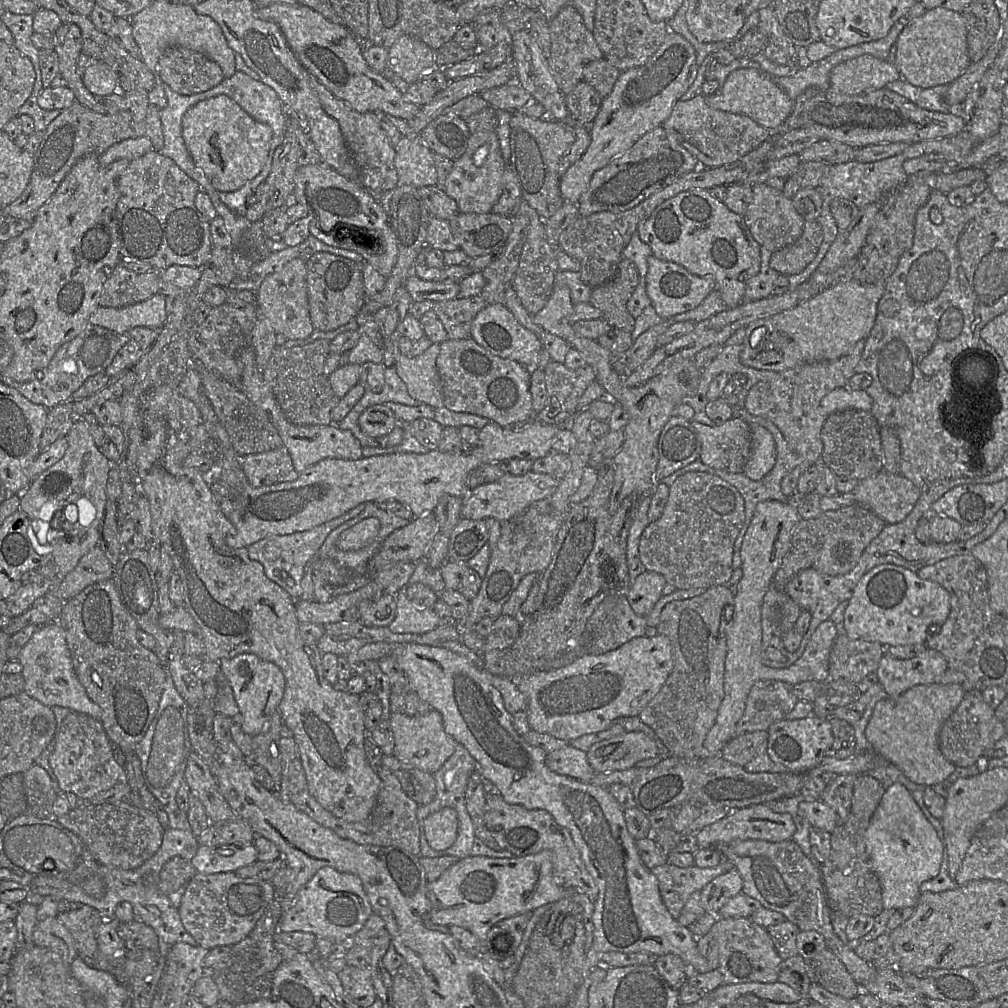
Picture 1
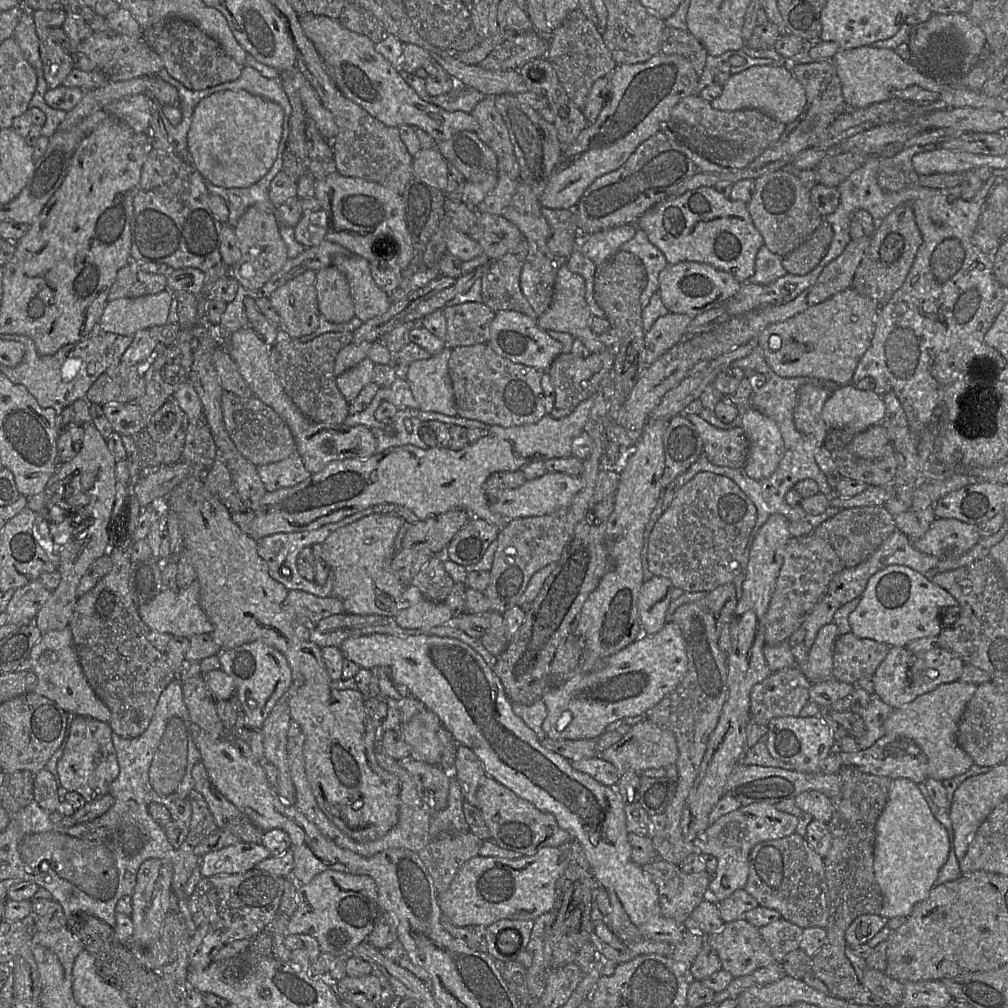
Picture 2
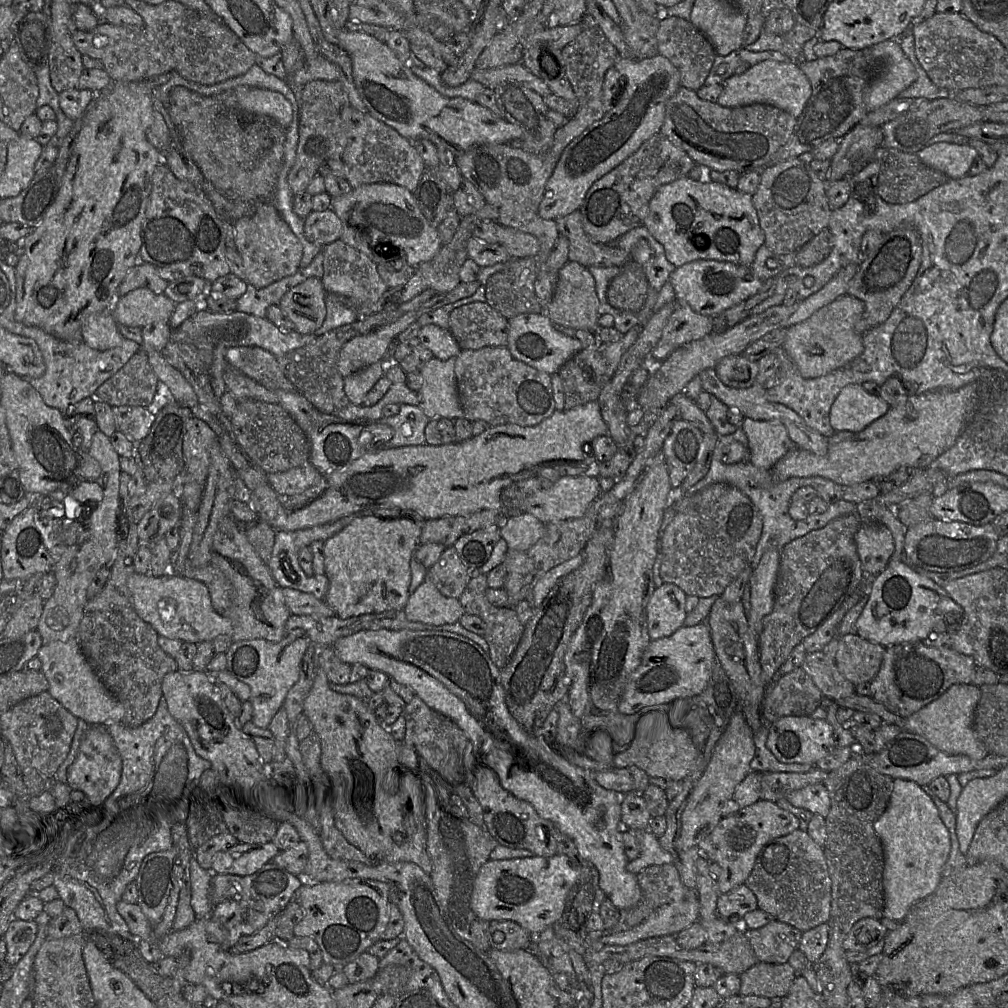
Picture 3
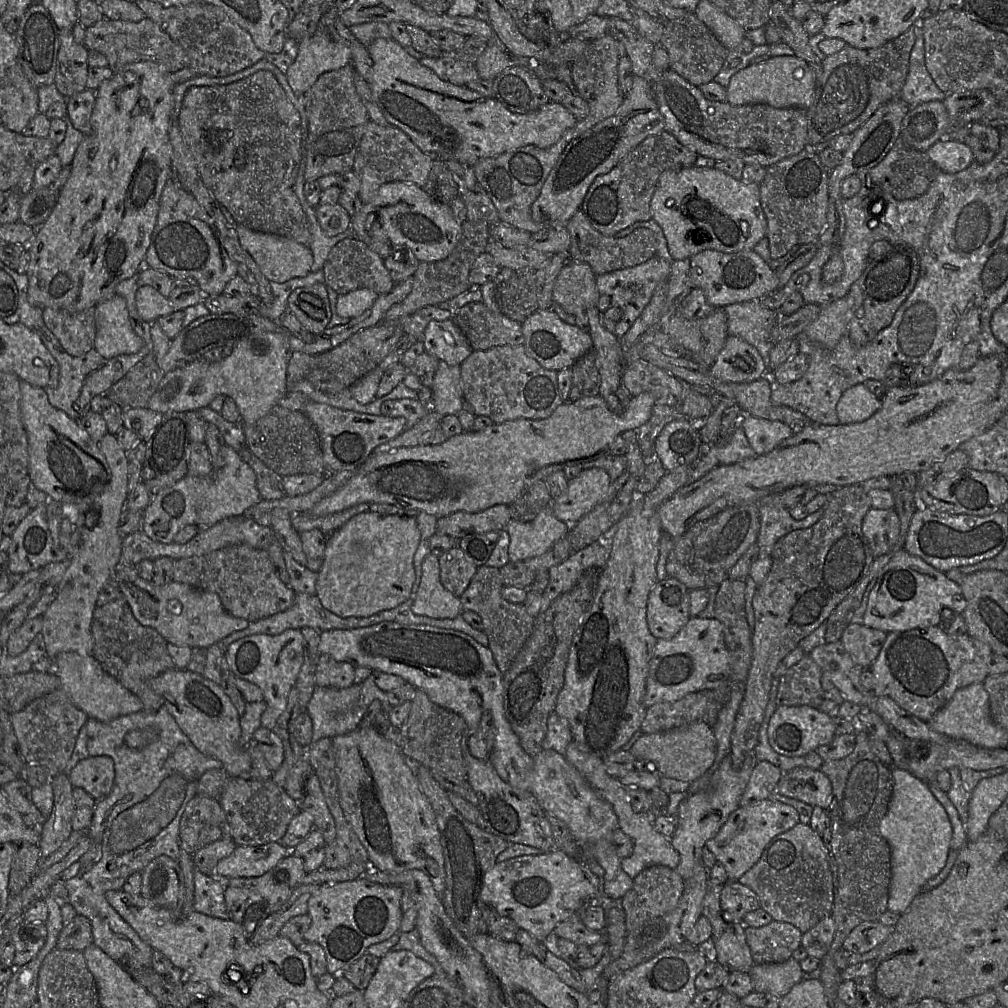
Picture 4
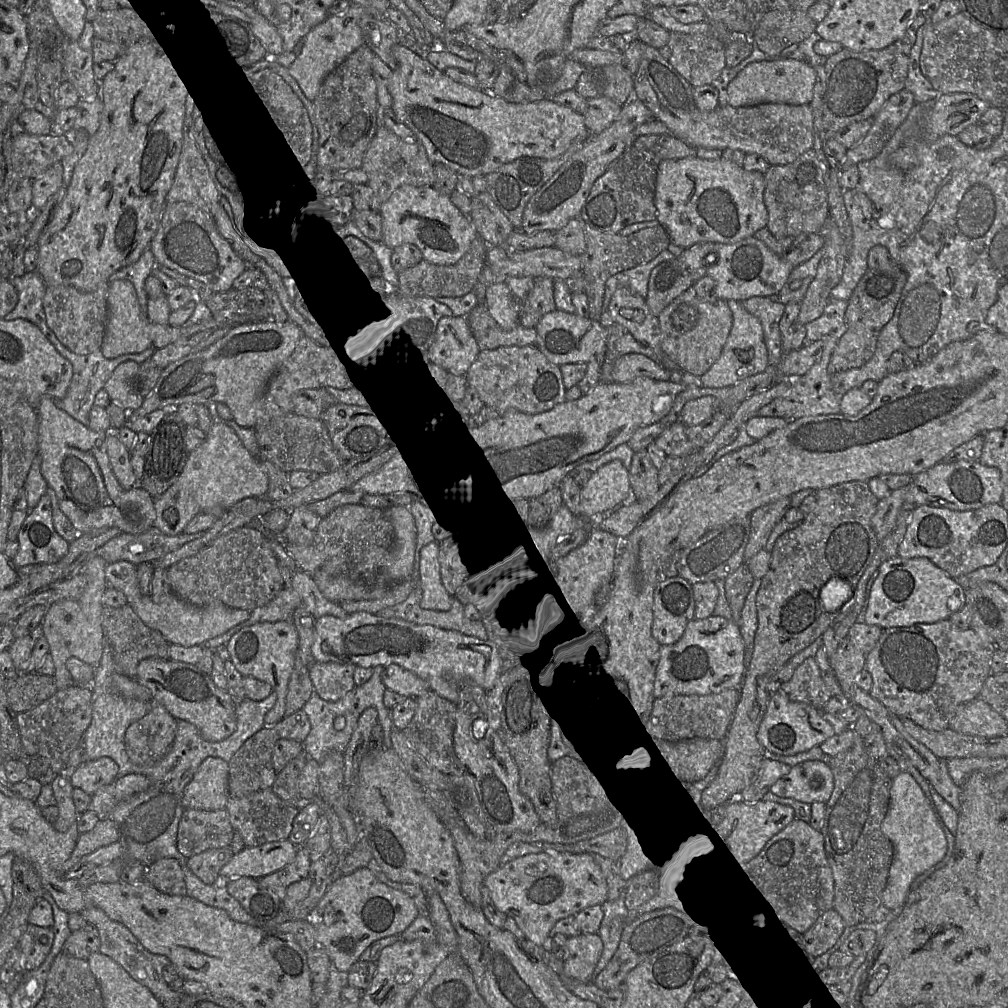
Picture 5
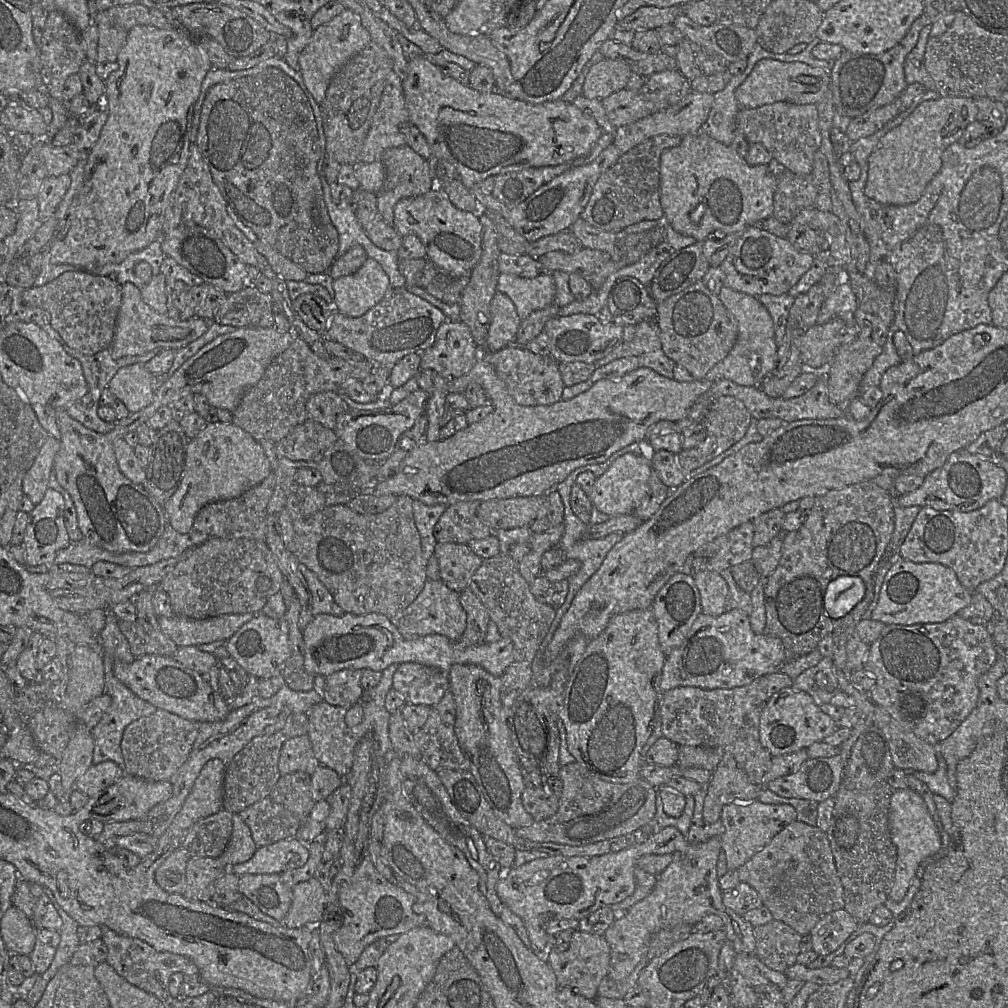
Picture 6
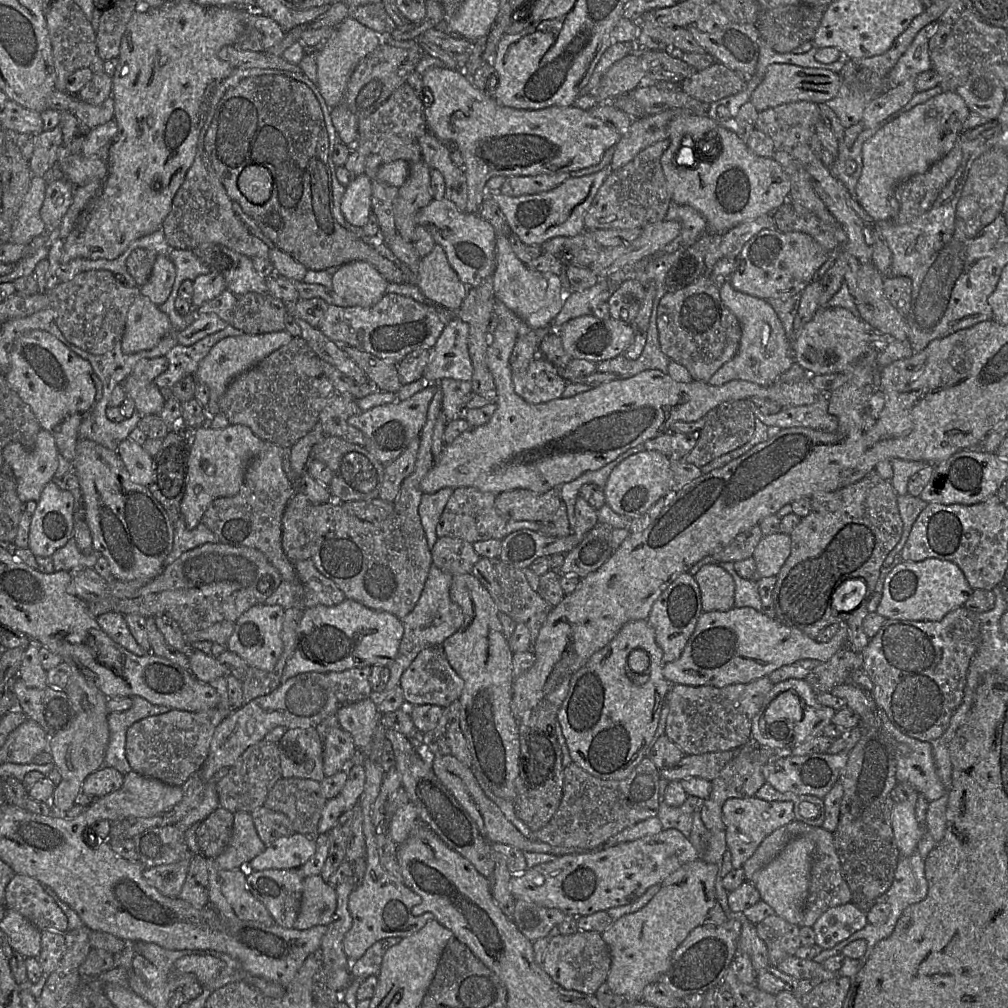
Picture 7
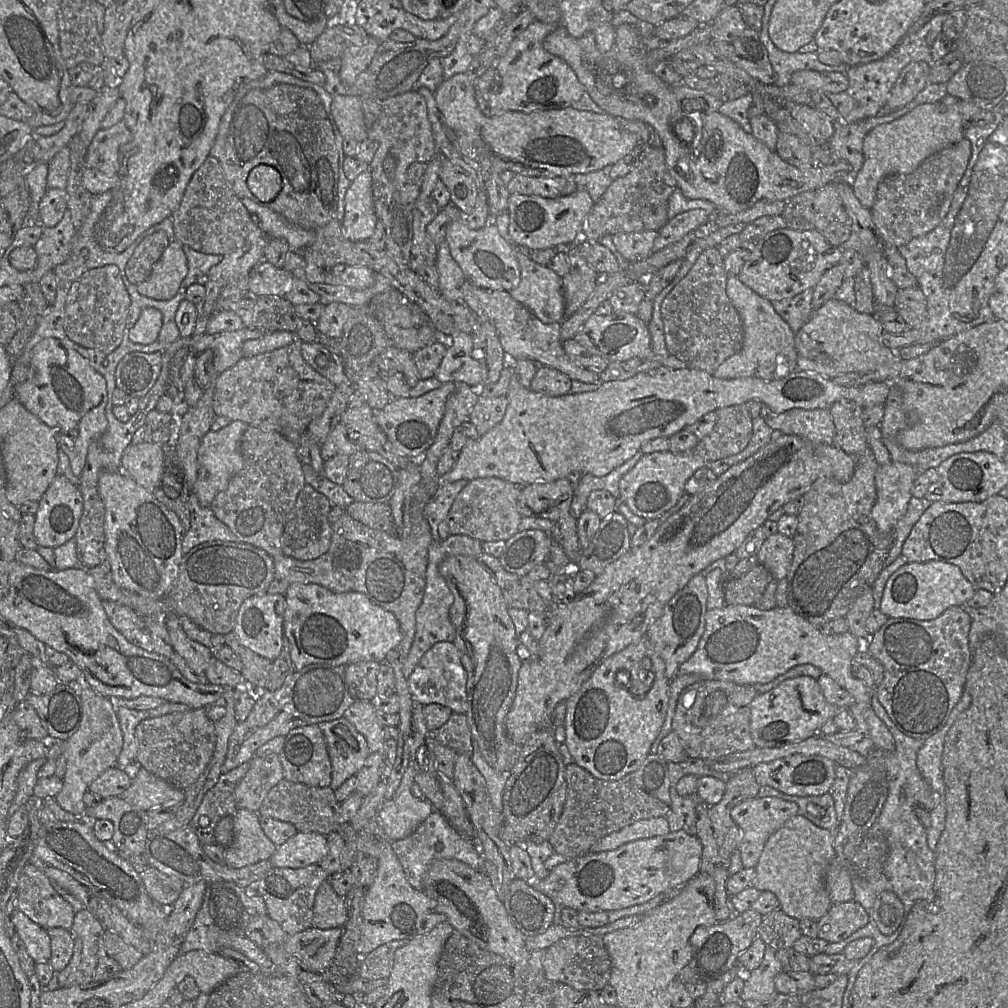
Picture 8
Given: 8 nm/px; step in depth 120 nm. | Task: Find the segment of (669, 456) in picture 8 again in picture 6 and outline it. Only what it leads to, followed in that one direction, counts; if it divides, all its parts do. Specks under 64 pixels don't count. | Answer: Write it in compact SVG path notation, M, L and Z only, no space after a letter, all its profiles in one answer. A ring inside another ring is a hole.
M626 453L617 458L601 476L596 478L589 498L595 508L610 517L632 513L648 492L653 470L649 454Z

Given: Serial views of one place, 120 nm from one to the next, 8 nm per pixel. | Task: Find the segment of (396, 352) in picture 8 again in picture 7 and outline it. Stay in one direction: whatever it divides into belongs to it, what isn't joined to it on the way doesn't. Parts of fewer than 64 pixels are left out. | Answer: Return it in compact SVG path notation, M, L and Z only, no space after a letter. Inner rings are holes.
M341 345L341 347L379 390L397 394L402 386L398 376L397 364L351 346Z

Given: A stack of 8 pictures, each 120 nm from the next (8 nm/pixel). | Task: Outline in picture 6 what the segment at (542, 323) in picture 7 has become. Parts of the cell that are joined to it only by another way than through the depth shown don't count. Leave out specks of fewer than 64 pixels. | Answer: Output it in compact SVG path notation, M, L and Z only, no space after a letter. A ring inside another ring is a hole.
M542 272L535 277L500 273L497 291L509 296L522 320L533 311L552 304L555 299L556 286L551 273Z

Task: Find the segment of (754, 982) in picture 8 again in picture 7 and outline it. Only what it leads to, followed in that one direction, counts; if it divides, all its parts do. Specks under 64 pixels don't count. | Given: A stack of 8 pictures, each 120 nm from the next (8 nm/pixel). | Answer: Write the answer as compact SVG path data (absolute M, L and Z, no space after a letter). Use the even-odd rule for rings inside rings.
M731 912L730 918L738 919L741 922L741 933L737 942L738 952L746 953L750 957L757 974L770 965L767 946L758 936L755 925L747 920L743 912Z

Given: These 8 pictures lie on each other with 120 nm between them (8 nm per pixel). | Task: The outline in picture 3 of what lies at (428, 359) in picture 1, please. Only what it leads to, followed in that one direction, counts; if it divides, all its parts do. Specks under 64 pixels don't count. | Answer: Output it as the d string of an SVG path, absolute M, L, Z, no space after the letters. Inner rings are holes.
M430 359L419 371L422 386L419 394L419 408L429 419L464 418L464 412L458 398L455 376L455 360Z

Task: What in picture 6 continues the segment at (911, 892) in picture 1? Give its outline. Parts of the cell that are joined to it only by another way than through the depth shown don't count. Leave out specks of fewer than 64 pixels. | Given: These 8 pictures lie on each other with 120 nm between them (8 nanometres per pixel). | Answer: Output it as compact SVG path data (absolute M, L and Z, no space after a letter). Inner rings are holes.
M911 788L894 790L890 800L889 826L891 840L897 848L897 862L889 899L899 902L906 895L920 863L941 848L940 834L923 798Z

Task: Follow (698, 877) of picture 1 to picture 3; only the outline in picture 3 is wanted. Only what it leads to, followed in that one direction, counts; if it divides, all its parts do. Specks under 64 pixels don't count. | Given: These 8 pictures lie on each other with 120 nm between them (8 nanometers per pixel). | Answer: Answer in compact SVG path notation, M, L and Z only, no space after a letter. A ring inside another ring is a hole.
M673 863L648 866L637 874L637 882L641 889L640 902L632 908L620 910L620 919L614 927L588 932L585 937L587 951L609 945L629 945L658 936L676 936L699 920L700 903L697 890L689 889L683 884Z

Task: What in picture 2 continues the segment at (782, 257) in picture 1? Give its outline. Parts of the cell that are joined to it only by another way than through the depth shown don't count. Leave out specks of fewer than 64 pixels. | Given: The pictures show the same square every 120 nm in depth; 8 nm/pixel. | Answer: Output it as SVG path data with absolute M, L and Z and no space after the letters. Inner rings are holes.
M823 220L807 240L783 256L782 266L789 274L806 275L819 264L832 238L832 227Z

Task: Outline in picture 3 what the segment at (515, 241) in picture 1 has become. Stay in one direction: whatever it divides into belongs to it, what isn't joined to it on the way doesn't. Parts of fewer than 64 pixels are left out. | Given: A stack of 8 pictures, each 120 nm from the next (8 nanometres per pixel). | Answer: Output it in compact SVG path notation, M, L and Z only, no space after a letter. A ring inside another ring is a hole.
M537 257L513 258L502 270L490 276L486 282L486 302L508 320L525 313L544 312L538 300L534 282L537 275Z

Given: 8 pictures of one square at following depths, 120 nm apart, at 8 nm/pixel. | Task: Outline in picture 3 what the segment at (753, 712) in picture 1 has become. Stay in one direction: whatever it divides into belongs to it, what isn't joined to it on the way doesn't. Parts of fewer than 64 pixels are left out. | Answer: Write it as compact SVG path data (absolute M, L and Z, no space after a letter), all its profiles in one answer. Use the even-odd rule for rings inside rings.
M802 665L783 675L778 675L777 671L775 680L766 686L762 714L770 723L783 716L811 716L821 704L823 697L821 690Z

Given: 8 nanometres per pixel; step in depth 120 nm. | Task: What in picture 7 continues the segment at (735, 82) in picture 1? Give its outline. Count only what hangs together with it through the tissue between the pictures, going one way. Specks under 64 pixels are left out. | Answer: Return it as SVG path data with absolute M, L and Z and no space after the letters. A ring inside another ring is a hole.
M773 63L767 67L762 82L754 89L749 101L758 112L797 101L826 103L838 94L841 83L839 74L830 70Z

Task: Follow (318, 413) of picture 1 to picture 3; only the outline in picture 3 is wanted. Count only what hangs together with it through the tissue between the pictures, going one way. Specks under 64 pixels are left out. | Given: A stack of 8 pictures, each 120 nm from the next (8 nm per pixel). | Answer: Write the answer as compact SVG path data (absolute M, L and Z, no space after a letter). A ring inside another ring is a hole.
M384 309L379 313L362 315L357 321L330 330L316 337L309 344L277 357L280 369L286 378L295 386L317 410L324 414L334 415L349 405L350 401L344 392L344 381L337 369L338 354L345 343L357 336L366 335L393 321L393 310Z

